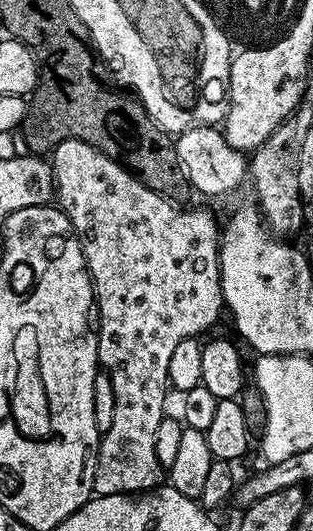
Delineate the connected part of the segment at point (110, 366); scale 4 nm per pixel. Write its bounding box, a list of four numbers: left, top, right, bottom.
[52,138,224,494]

